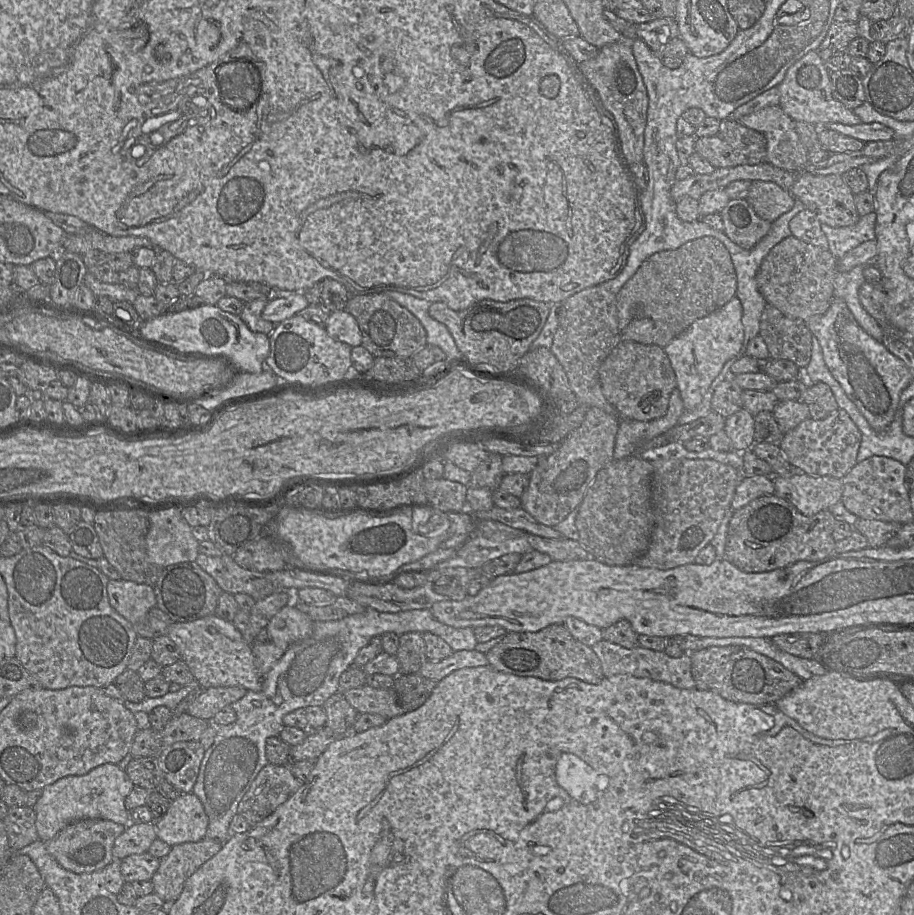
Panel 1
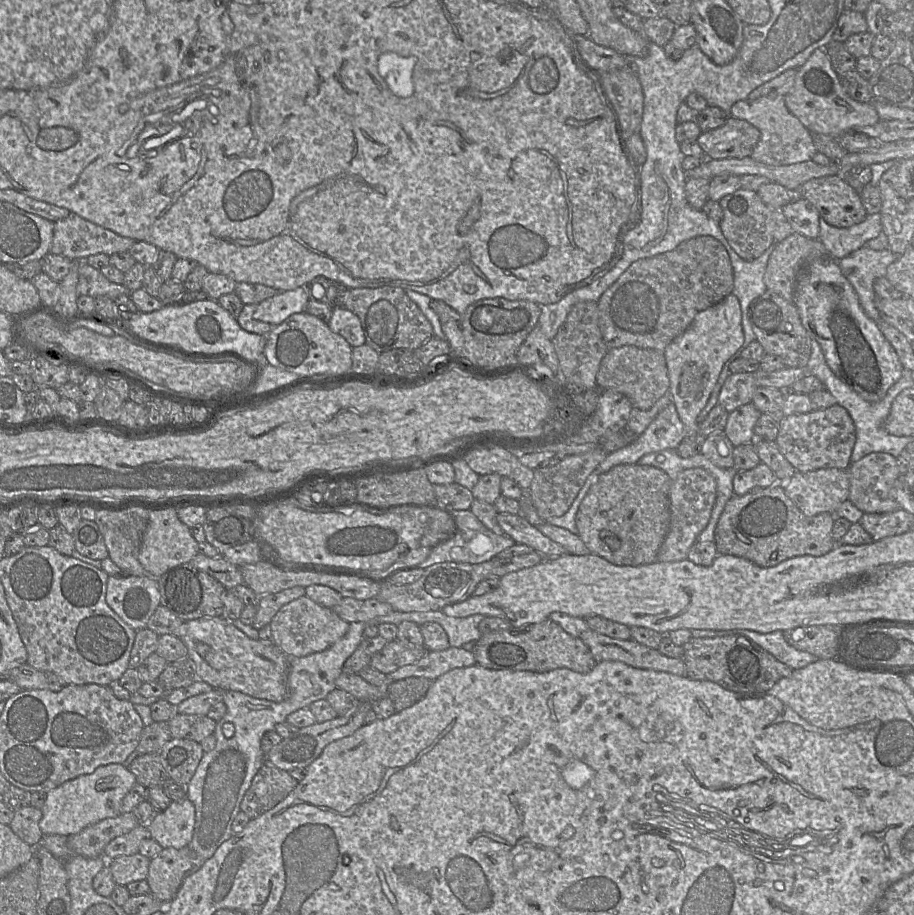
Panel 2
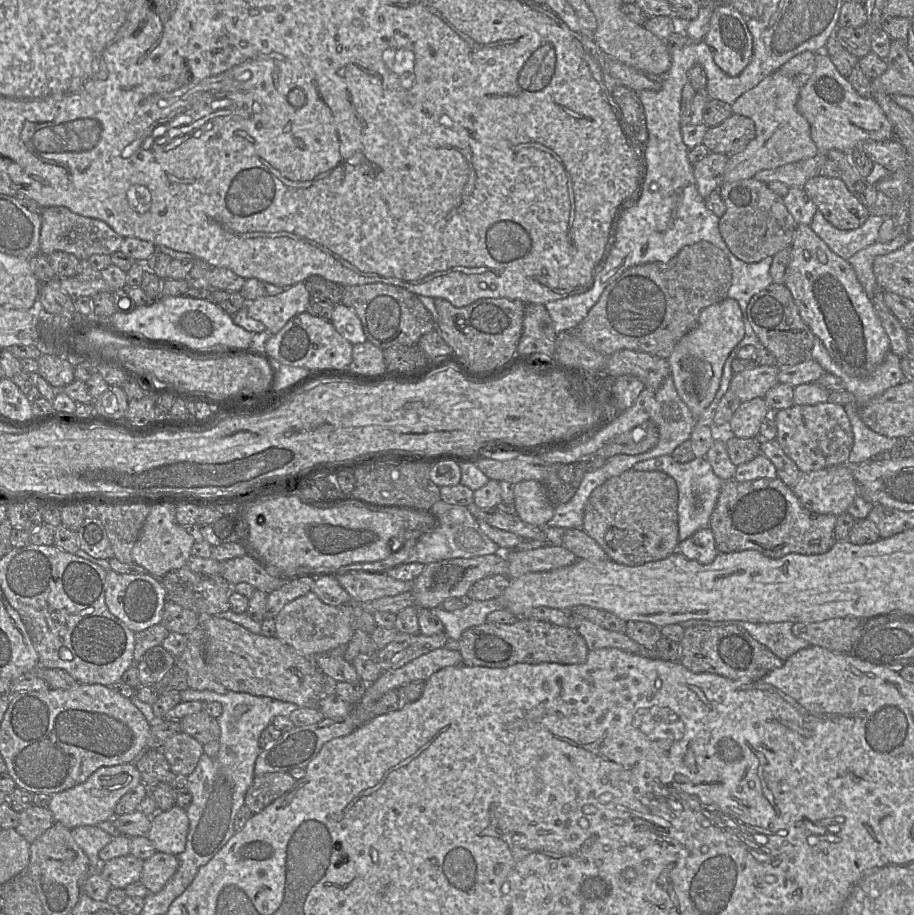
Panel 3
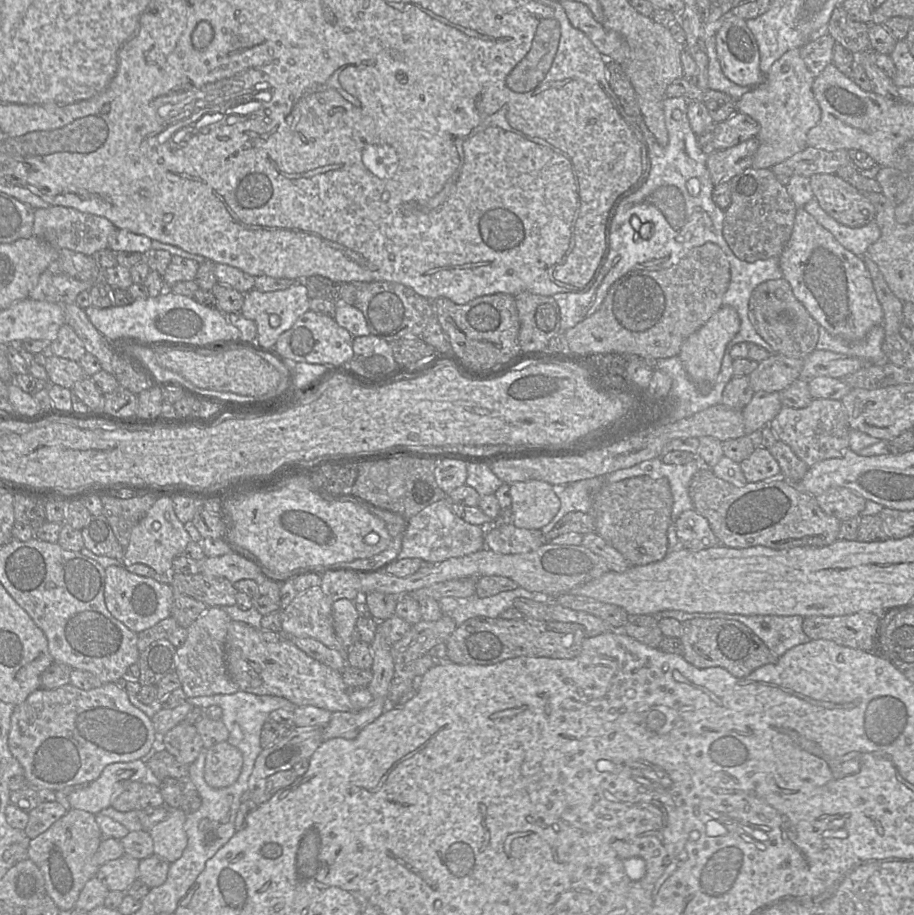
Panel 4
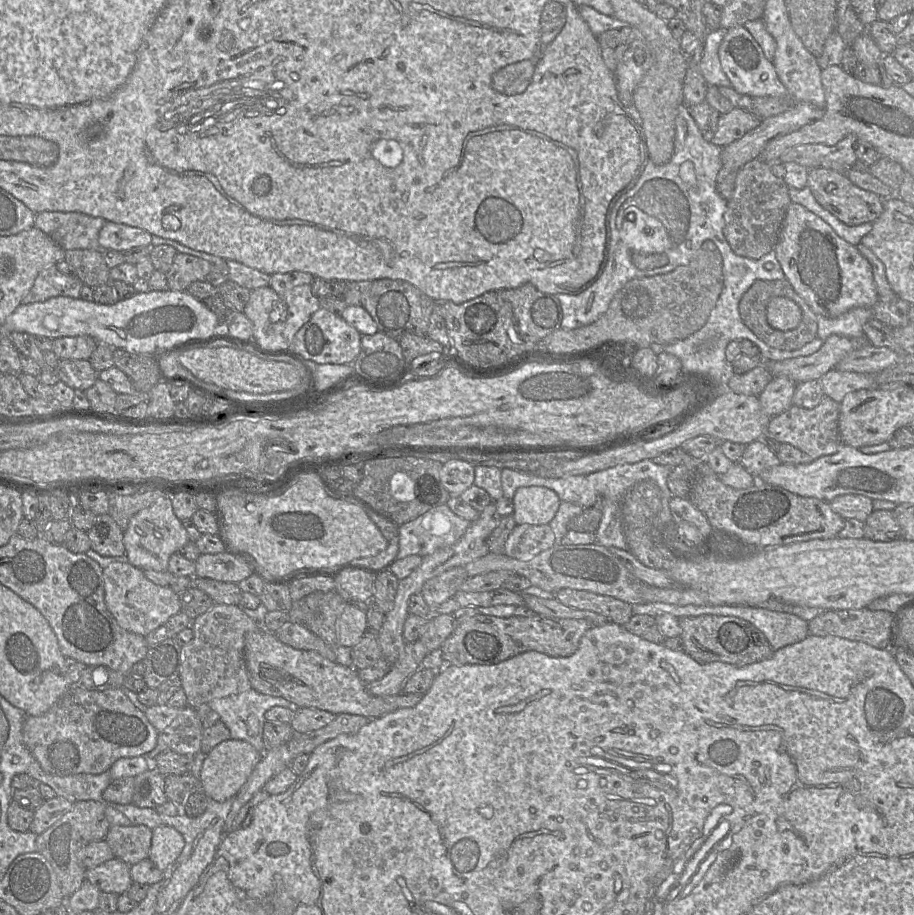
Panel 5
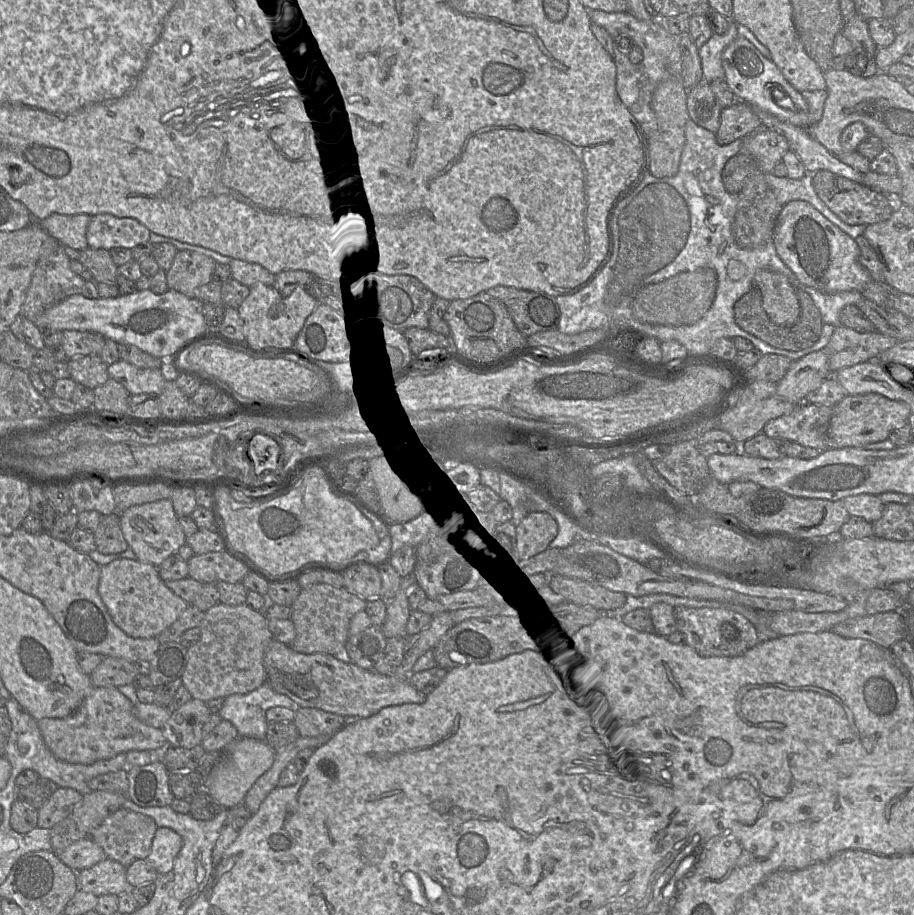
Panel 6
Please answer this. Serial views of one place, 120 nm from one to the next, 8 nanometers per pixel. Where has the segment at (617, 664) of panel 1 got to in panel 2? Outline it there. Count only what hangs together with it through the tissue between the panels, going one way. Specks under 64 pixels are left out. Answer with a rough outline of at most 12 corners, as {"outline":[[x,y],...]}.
{"outline":[[591,629],[580,639],[597,663],[687,676],[683,658]]}

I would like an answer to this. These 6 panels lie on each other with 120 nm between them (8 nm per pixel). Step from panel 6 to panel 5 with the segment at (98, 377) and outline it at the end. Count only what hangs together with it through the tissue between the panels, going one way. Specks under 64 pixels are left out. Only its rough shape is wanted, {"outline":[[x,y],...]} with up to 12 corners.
{"outline":[[60,359],[60,381],[85,391],[98,372],[85,359]]}

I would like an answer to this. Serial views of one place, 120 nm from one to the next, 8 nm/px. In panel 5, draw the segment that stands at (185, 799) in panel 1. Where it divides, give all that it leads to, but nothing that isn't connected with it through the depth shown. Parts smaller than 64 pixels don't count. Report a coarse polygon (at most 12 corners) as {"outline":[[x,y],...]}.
{"outline":[[171,826],[152,829],[149,859],[161,871],[185,846]]}

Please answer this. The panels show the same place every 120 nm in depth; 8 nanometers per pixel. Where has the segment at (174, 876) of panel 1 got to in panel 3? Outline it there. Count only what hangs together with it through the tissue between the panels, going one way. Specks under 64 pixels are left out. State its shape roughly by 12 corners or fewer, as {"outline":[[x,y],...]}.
{"outline":[[156,852],[144,860],[140,882],[151,894],[177,871],[177,856]]}

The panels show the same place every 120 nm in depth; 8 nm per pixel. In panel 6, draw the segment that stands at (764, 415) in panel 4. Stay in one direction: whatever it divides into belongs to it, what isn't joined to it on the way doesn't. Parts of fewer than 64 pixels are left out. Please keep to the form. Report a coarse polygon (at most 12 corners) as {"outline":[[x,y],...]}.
{"outline":[[826,346],[794,361],[777,395],[801,405],[832,376]]}

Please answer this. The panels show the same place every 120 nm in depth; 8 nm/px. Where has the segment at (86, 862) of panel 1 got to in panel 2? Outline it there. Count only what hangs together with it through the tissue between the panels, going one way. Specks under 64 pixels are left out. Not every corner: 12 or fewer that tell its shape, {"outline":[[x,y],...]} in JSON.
{"outline":[[122,813],[68,836],[70,849],[83,857],[103,854],[114,838],[141,823]]}

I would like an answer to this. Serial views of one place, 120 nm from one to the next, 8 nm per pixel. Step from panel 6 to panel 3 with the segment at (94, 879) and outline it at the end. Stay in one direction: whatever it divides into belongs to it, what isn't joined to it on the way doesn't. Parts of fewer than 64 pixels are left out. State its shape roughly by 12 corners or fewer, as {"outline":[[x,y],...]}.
{"outline":[[128,854],[101,864],[112,888],[141,878],[143,860]]}

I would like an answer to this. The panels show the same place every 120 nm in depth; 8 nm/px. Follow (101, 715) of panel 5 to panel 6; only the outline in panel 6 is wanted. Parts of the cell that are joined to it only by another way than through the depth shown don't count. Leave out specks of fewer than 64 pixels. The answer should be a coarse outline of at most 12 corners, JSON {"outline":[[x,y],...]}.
{"outline":[[117,687],[92,688],[64,718],[37,721],[64,762],[154,751],[162,729]]}

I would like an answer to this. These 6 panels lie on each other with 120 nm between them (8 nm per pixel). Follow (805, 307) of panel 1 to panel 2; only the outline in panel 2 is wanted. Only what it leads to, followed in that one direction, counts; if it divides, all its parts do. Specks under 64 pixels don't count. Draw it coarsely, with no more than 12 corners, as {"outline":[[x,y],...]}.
{"outline":[[793,233],[772,251],[764,283],[793,300],[798,272],[831,257],[818,239]]}

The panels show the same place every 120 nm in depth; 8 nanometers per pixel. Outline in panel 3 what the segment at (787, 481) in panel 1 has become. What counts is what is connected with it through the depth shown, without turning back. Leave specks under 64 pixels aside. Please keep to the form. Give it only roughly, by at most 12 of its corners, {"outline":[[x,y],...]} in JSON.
{"outline":[[851,465],[803,474],[793,486],[816,514],[839,516],[859,495]]}

